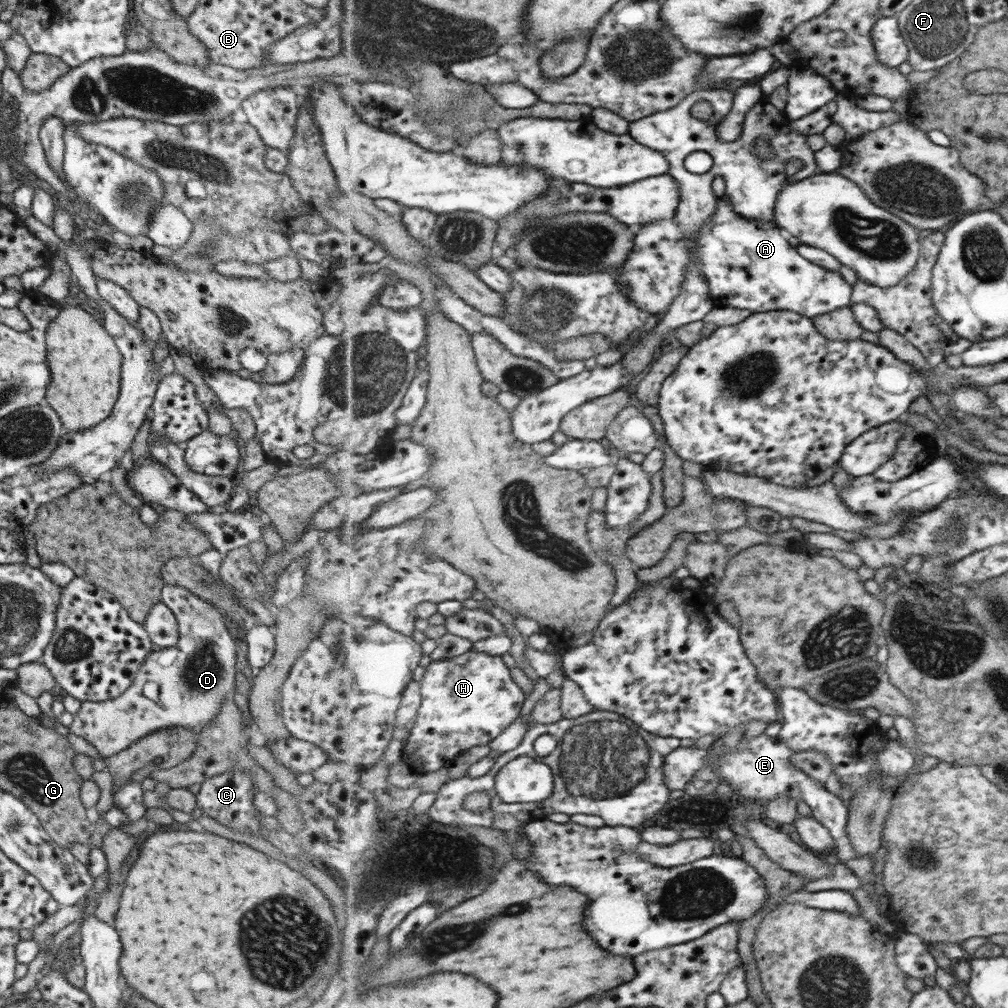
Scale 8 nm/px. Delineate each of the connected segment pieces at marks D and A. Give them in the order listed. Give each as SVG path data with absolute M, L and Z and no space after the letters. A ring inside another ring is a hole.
M169 584L162 585L160 601L174 614L178 626L178 639L170 650L153 651L137 669L131 685L116 698L104 702L86 701L80 704L79 710L73 714L73 722L69 731L93 746L95 752L103 758L113 756L137 742L138 738L161 728L183 728L199 734L201 729L213 722L219 714L221 702L231 699L235 682L235 645L232 633L225 627L224 614L211 603L191 594L187 589ZM147 684L157 688L157 698L145 698L143 690Z
M715 197L713 204L717 206L715 214L709 217L709 221L703 224L703 229L697 231L693 237L681 231L681 223L677 221L677 216L636 227L636 246L621 268L620 285L621 291L638 308L655 316L659 316L658 314L662 312L665 316L672 308L673 301L684 289L684 278L689 274L689 266L699 266L703 270L709 290L719 307L742 308L755 313L792 310L813 318L850 306L853 294L851 284L845 278L842 279L839 272L824 269L801 255L798 248L793 248L787 242L787 234L777 222L747 219L737 214L732 204L723 202L719 197Z

